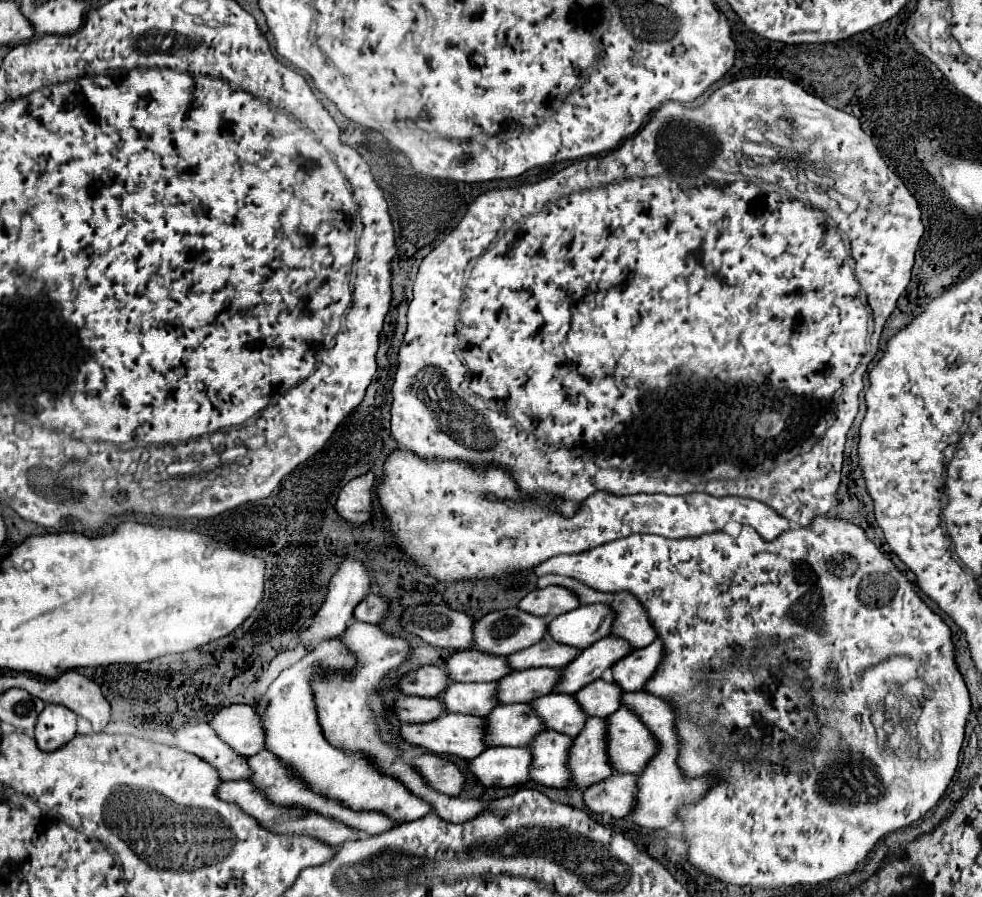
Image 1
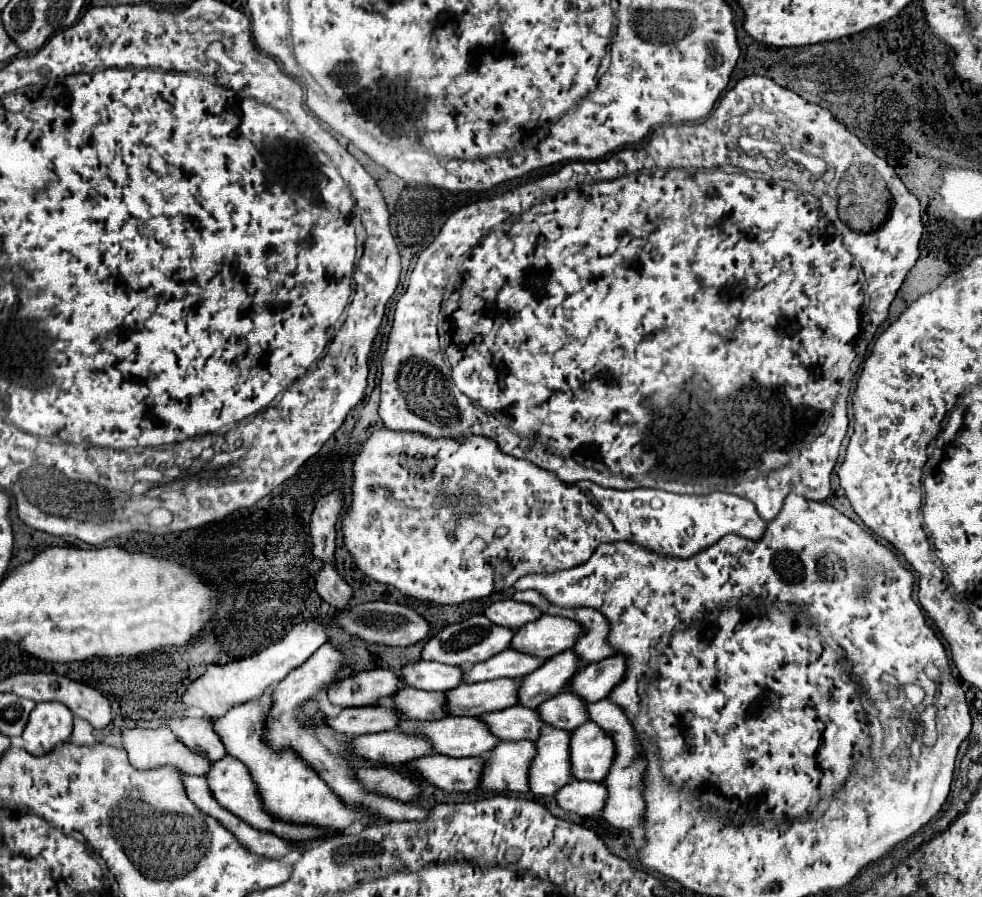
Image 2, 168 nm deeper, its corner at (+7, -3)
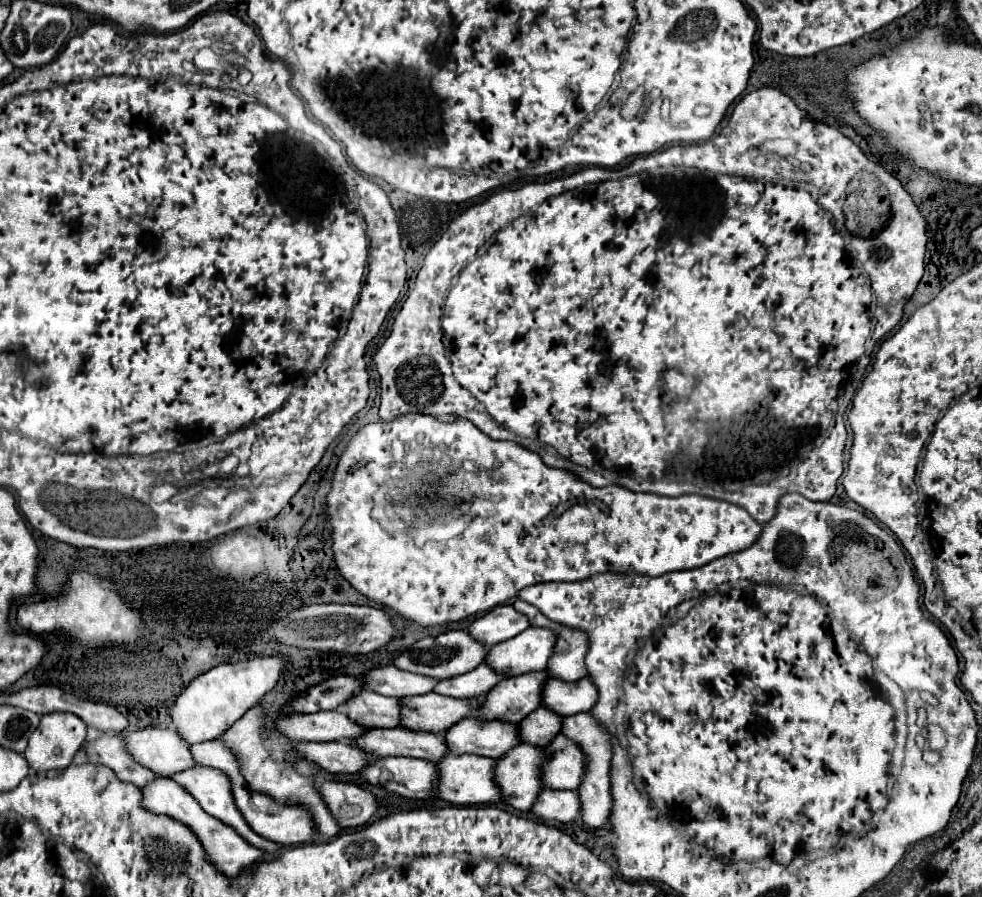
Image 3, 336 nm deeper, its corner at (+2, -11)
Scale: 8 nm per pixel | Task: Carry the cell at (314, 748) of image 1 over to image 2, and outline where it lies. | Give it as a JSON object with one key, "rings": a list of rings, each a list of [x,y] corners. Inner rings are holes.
{"rings":[[[266,692],[262,698],[234,706],[226,712],[226,716],[218,718],[214,722],[214,730],[220,736],[220,742],[224,742],[226,754],[238,758],[248,766],[252,772],[252,780],[256,782],[260,800],[264,802],[264,810],[272,814],[272,818],[278,818],[282,822],[290,824],[308,824],[318,826],[326,830],[346,830],[356,820],[360,820],[364,826],[372,822],[372,814],[364,810],[352,810],[348,808],[326,784],[324,780],[296,754],[290,750],[286,752],[272,752],[268,750],[268,744],[262,742],[262,732],[266,728],[266,718],[270,712],[270,694]]]}

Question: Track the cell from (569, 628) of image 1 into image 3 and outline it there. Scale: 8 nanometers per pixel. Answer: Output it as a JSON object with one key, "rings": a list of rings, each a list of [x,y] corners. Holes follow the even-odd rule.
{"rings":[[[531,626],[529,630],[523,630],[521,634],[517,634],[517,638],[509,638],[509,642],[499,642],[497,646],[493,646],[489,650],[489,658],[485,658],[485,662],[499,674],[507,674],[507,676],[519,676],[519,674],[527,674],[527,672],[545,670],[549,658],[553,656],[555,644],[557,644],[557,634],[553,630]]]}

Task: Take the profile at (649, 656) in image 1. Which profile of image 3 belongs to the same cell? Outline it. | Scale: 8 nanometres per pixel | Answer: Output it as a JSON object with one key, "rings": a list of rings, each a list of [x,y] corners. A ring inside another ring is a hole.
{"rings":[[[549,678],[549,686],[545,686],[545,704],[561,716],[589,712],[597,704],[597,688],[591,678],[581,678],[577,682]]]}

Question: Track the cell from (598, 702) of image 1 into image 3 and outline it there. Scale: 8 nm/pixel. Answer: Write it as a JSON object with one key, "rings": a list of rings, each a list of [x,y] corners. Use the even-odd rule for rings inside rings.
{"rings":[[[541,706],[541,710],[529,714],[525,722],[519,722],[521,738],[525,738],[525,742],[533,742],[535,746],[547,746],[561,732],[561,720],[563,716],[547,706]]]}

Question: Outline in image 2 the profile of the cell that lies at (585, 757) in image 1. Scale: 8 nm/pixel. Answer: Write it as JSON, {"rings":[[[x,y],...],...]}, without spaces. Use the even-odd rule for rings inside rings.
{"rings":[[[546,726],[536,740],[536,758],[528,776],[528,786],[538,796],[552,796],[572,780],[570,770],[570,732]]]}

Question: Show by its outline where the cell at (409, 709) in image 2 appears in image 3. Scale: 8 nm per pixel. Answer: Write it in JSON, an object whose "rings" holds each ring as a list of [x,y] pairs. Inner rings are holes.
{"rings":[[[361,690],[361,694],[357,694],[357,698],[353,698],[353,702],[345,704],[345,714],[355,720],[357,724],[373,724],[369,728],[375,728],[375,724],[385,724],[383,728],[397,728],[401,726],[401,708],[403,708],[403,700],[401,698],[389,698],[383,694],[373,694],[373,690]]]}

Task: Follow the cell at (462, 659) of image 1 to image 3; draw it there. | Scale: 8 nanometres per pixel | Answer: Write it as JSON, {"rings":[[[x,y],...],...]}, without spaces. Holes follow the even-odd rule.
{"rings":[[[381,666],[369,670],[365,676],[365,682],[369,682],[369,690],[393,696],[393,692],[433,692],[437,686],[437,678],[421,676],[413,672],[399,670],[397,666]]]}

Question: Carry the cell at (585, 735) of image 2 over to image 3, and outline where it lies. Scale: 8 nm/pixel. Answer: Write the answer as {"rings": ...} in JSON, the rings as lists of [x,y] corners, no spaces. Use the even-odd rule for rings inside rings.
{"rings":[[[557,736],[547,746],[549,766],[545,766],[545,784],[555,790],[577,790],[587,772],[587,754],[567,736]]]}

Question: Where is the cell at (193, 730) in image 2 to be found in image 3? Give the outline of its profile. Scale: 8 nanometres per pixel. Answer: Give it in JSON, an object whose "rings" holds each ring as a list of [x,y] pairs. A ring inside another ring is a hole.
{"rings":[[[145,728],[127,734],[125,740],[133,758],[161,776],[199,766],[189,744],[175,728]]]}

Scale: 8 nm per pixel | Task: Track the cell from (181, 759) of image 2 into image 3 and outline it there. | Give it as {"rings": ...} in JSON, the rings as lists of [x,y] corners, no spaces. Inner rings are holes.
{"rings":[[[103,734],[95,742],[89,742],[85,746],[85,750],[89,754],[89,762],[109,766],[111,770],[115,770],[115,774],[119,778],[123,778],[123,782],[133,782],[135,786],[143,788],[149,782],[161,778],[153,770],[149,770],[149,768],[141,766],[139,762],[135,762],[135,758],[125,748],[125,738],[123,736]]]}

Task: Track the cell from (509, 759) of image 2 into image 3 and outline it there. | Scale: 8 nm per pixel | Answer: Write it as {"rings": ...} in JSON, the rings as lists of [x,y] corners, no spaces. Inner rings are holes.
{"rings":[[[449,754],[445,756],[437,768],[441,770],[441,782],[437,788],[437,798],[447,800],[451,804],[501,804],[503,794],[499,784],[495,782],[495,768],[497,768],[497,758],[485,758],[477,754]]]}

